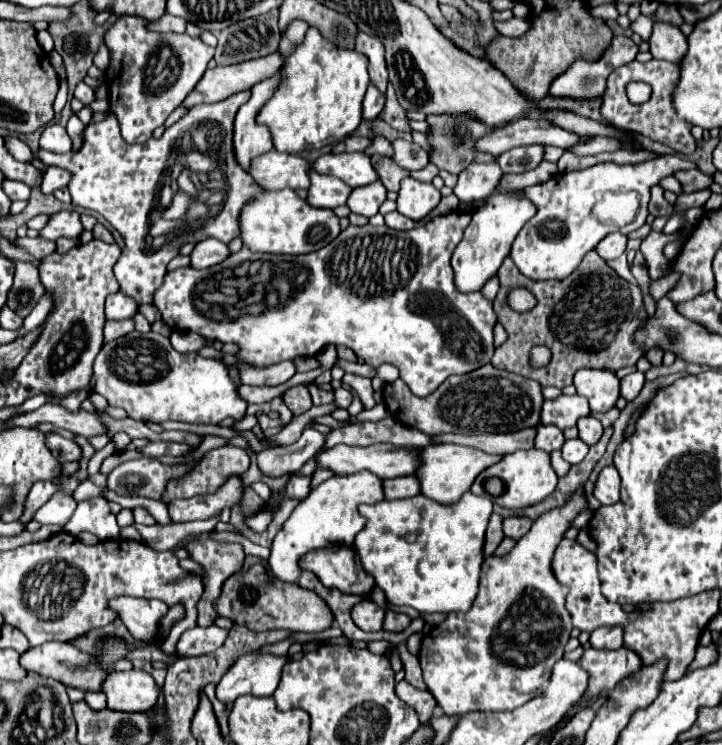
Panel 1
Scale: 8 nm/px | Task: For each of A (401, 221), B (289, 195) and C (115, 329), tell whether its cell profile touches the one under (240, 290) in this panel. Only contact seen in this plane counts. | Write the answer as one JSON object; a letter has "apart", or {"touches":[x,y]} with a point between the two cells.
{"A":{"touches":[400,229]},"B":{"touches":[291,254]},"C":"apart"}

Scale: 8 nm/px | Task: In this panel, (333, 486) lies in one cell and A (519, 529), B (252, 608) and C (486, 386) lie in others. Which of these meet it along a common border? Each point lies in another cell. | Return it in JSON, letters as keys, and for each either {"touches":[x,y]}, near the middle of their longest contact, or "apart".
{"A":"apart","B":{"touches":[276,577]},"C":"apart"}

